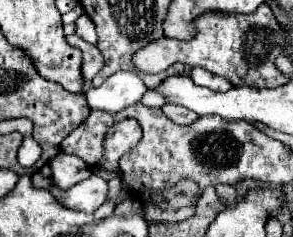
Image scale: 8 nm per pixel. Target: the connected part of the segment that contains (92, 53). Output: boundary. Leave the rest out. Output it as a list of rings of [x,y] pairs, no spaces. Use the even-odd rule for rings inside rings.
[[[69,35],[69,37],[67,37],[67,41],[69,41],[71,45],[79,47],[79,49],[83,51],[81,77],[83,77],[83,91],[87,91],[87,89],[91,87],[93,77],[95,77],[95,75],[101,71],[101,67],[103,67],[101,51],[99,51],[95,45],[91,45],[91,43],[83,41],[83,39],[81,39],[81,37],[77,37],[77,35]]]

